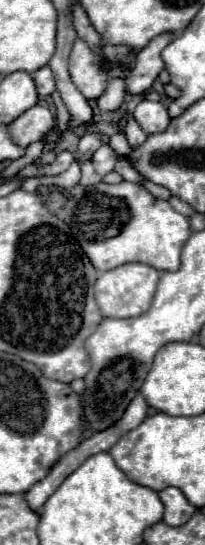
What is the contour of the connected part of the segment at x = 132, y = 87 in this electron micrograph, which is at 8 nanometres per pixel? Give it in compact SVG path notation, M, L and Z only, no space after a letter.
M170 33L158 35L136 55L136 63L130 71L130 75L124 79L126 91L130 95L140 95L152 87L158 73L164 69L164 61L162 61L160 53L172 41L172 37L174 35L170 35Z

